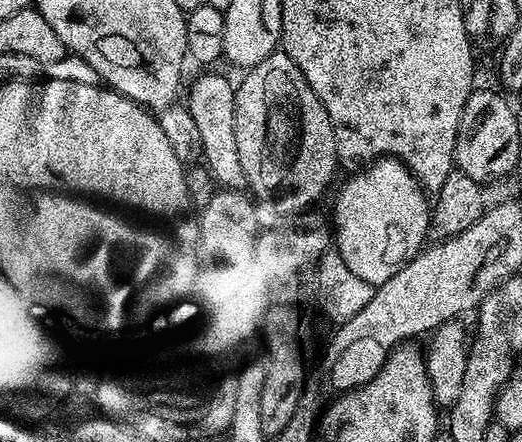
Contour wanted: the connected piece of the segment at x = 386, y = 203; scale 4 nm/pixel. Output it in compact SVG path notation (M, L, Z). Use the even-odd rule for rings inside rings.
M384 156L368 166L368 170L353 175L335 198L333 242L349 269L378 287L397 276L424 249L432 207L423 187L398 158Z

